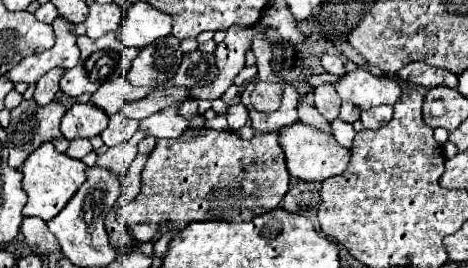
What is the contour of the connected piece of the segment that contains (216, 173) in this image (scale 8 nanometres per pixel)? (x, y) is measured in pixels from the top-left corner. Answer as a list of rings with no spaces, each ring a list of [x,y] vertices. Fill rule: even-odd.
[[[186,129],[176,139],[158,139],[142,171],[142,191],[128,205],[118,209],[120,221],[132,235],[144,243],[154,241],[162,229],[184,229],[192,221],[248,221],[256,215],[270,213],[280,207],[282,197],[290,187],[284,149],[276,133],[260,133],[252,139],[242,139],[236,131]]]

